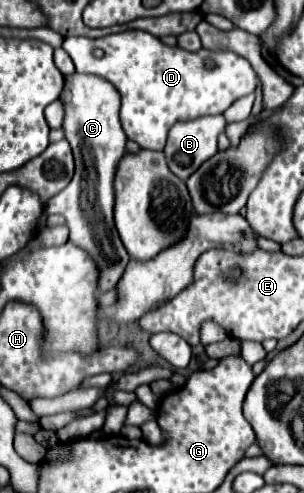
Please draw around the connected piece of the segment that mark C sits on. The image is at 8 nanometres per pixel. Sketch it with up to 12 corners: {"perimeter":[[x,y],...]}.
{"perimeter":[[64,76],[70,186],[46,202],[100,268],[108,292],[130,260],[114,228],[114,172],[126,152],[120,94]]}

